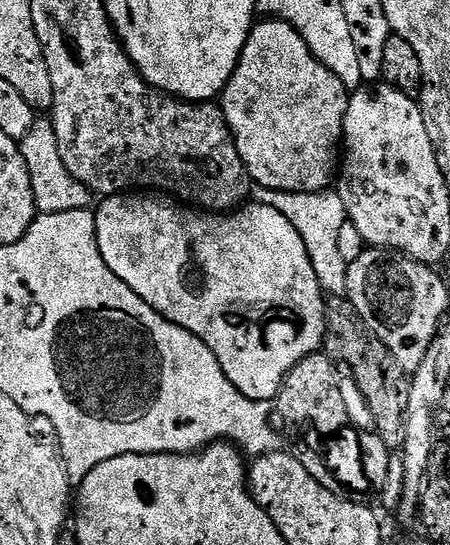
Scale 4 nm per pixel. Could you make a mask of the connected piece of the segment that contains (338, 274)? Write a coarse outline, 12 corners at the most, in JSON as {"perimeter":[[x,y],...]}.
{"perimeter":[[256,185],[306,243],[325,294],[345,296],[349,266],[338,234],[339,192],[287,193]]}

